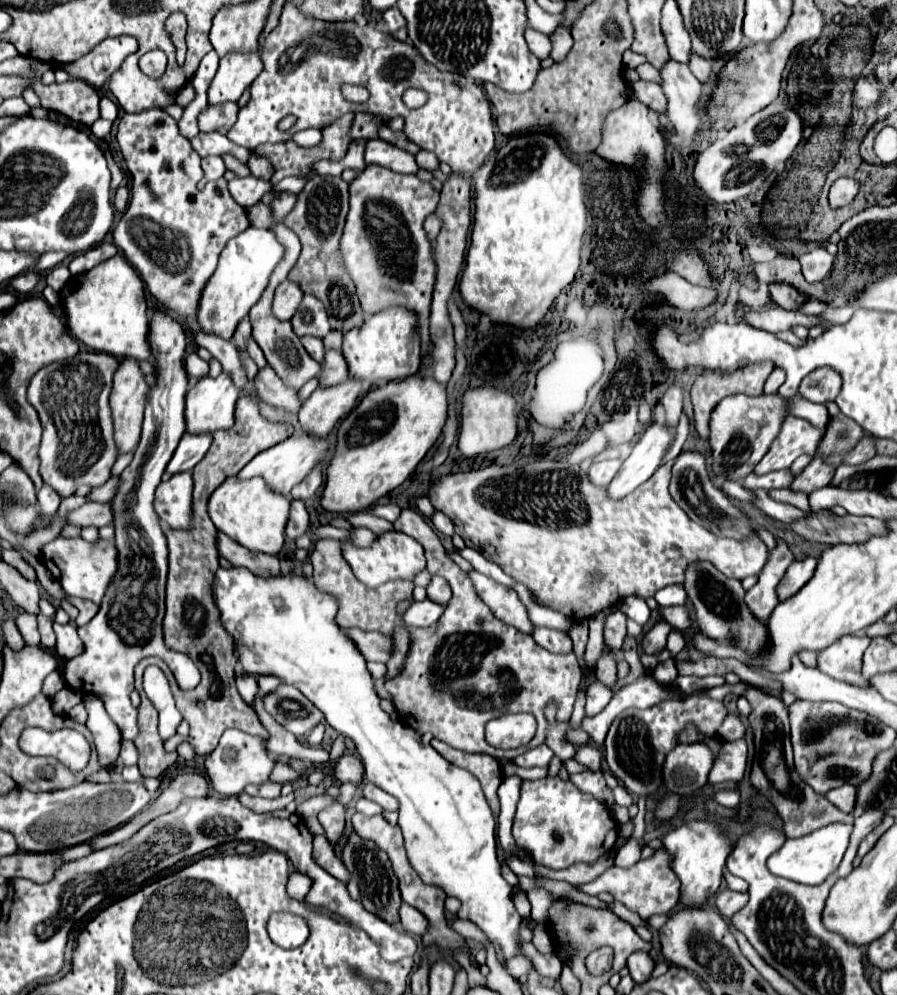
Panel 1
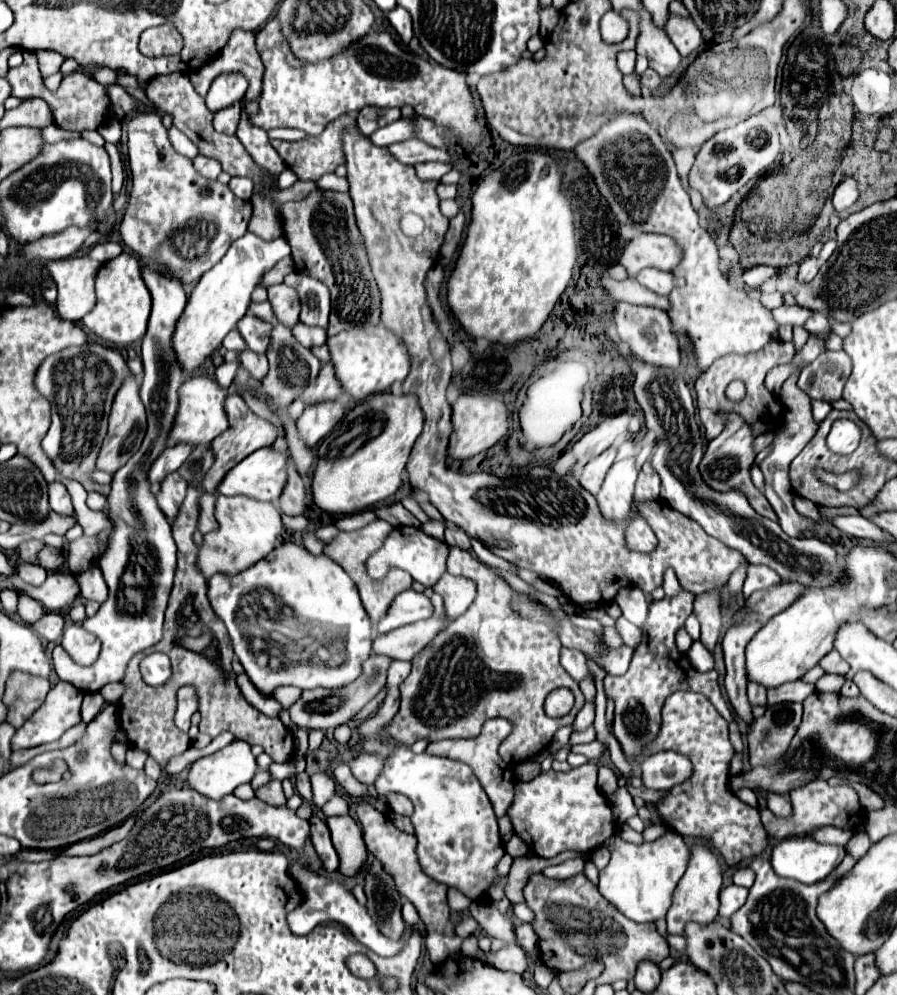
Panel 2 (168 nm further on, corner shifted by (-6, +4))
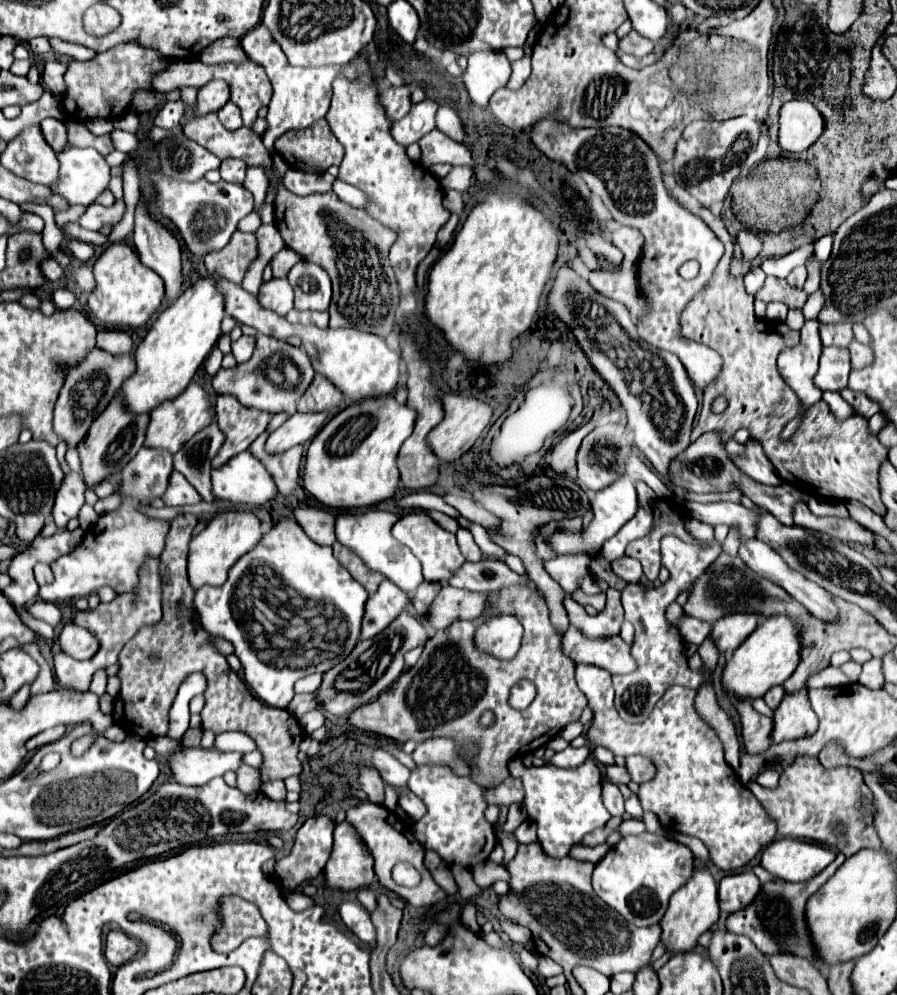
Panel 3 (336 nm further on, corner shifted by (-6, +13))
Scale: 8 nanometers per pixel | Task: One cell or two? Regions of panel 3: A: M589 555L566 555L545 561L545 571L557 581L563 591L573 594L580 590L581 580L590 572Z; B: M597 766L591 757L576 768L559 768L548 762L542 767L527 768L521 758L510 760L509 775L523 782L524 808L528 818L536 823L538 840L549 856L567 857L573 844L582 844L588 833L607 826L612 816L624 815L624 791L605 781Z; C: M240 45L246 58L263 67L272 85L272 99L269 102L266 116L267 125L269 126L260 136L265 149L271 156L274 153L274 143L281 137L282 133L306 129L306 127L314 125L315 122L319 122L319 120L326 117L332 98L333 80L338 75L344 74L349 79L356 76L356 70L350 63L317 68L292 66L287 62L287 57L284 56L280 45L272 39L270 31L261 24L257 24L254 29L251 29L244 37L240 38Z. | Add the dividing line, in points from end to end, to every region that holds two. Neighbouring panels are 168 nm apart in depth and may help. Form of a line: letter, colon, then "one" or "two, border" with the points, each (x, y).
A: one
B: two, border (603, 777), (601, 779), (601, 800), (604, 807), (612, 815)
C: one

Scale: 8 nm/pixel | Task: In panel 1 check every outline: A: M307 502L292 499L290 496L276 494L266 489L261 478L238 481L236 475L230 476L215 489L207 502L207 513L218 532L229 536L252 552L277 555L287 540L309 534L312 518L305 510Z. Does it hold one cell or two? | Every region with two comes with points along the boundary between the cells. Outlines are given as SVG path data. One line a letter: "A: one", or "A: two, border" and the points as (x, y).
A: two, border (291, 498), (288, 518), (284, 527), (284, 534), (287, 539)

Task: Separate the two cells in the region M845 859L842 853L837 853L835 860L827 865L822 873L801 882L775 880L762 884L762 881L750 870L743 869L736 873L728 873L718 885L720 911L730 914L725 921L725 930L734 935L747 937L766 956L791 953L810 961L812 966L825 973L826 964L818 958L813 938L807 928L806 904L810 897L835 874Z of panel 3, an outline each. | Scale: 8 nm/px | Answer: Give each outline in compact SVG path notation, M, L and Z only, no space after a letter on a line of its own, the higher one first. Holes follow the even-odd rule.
M837 853L835 860L827 865L822 873L818 873L807 881L775 880L762 884L760 893L756 894L756 898L748 907L736 913L730 913L725 921L725 930L734 935L747 937L766 956L774 956L776 953L791 953L810 961L812 966L825 973L827 971L826 964L818 958L813 938L807 928L806 904L810 897L835 874L845 859L846 857L842 853Z
M737 871L728 873L718 885L718 903L720 911L736 913L743 910L760 893L762 881L753 871Z

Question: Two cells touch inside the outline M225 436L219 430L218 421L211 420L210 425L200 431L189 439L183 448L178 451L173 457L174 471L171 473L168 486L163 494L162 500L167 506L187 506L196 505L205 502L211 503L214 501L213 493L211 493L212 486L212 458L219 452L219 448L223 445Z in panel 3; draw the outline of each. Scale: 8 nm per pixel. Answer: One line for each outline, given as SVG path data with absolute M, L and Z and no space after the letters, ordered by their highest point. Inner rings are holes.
M214 419L172 455L174 470L183 474L195 486L199 496L208 503L214 501L211 493L212 458L219 452L224 441L225 436L219 430L218 421Z
M174 470L169 478L168 486L162 500L167 506L187 506L201 503L203 498L199 496L195 486L185 479L184 475Z

